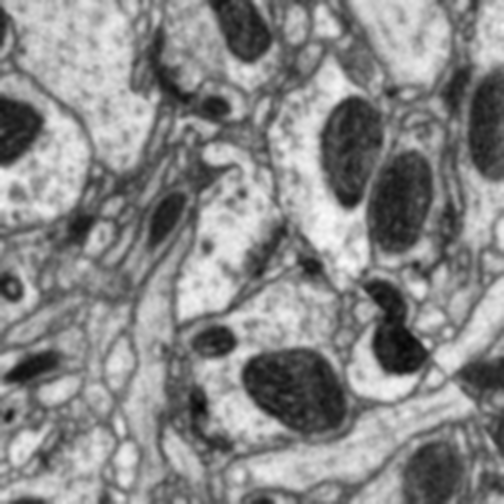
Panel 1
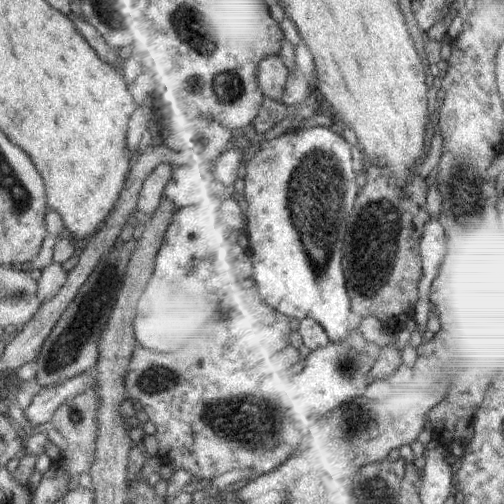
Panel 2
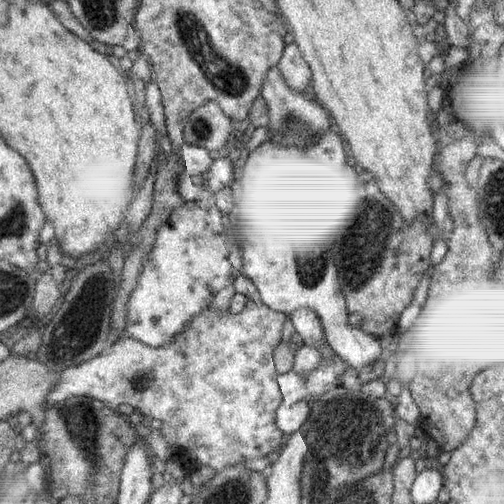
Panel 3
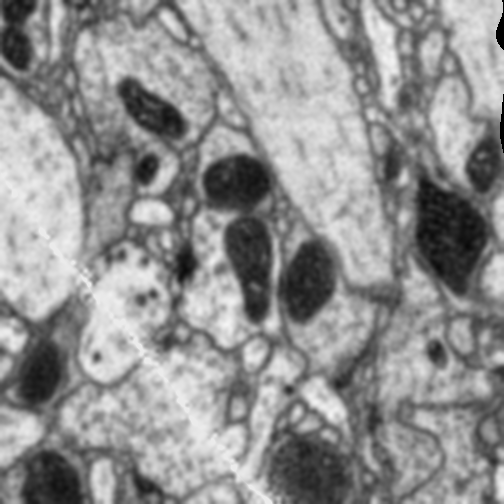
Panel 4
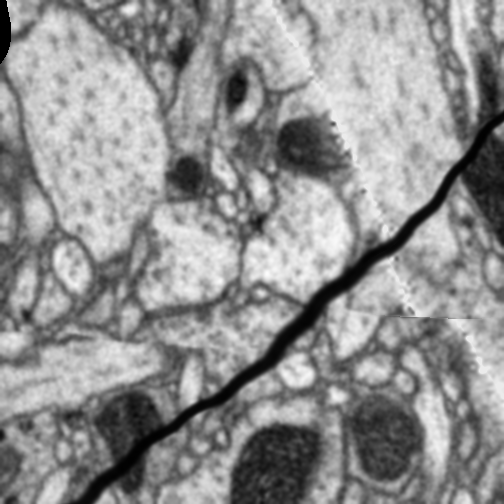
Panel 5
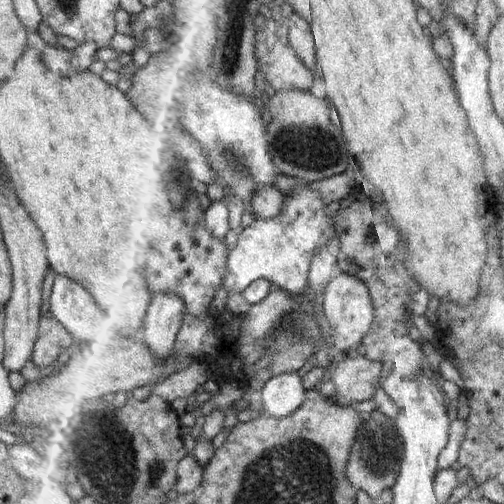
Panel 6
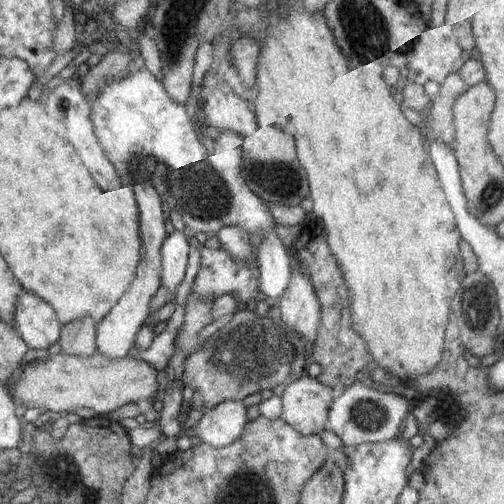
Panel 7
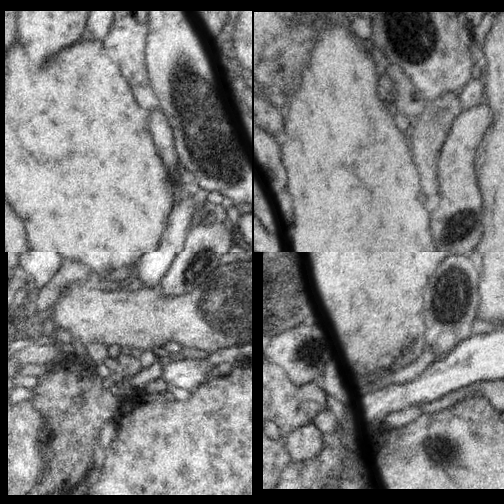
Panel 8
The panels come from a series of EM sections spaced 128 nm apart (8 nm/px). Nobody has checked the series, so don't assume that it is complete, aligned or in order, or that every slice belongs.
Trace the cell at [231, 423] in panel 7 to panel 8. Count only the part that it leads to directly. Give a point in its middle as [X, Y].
[187, 374]

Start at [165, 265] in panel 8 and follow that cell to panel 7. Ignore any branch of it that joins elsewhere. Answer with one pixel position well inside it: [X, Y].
[175, 250]

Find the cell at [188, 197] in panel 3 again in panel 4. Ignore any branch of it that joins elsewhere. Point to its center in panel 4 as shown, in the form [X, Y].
[153, 212]

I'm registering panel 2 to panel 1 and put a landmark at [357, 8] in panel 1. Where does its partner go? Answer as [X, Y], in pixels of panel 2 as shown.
[335, 54]

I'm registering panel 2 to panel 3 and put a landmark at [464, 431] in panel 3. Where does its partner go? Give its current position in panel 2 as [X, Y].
[464, 433]

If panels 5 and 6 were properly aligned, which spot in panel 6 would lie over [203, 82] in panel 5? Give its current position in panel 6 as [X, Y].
[189, 89]

